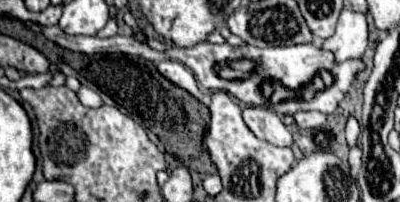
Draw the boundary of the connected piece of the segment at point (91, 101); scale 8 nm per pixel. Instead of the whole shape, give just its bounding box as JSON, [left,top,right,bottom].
[77,86,103,108]

